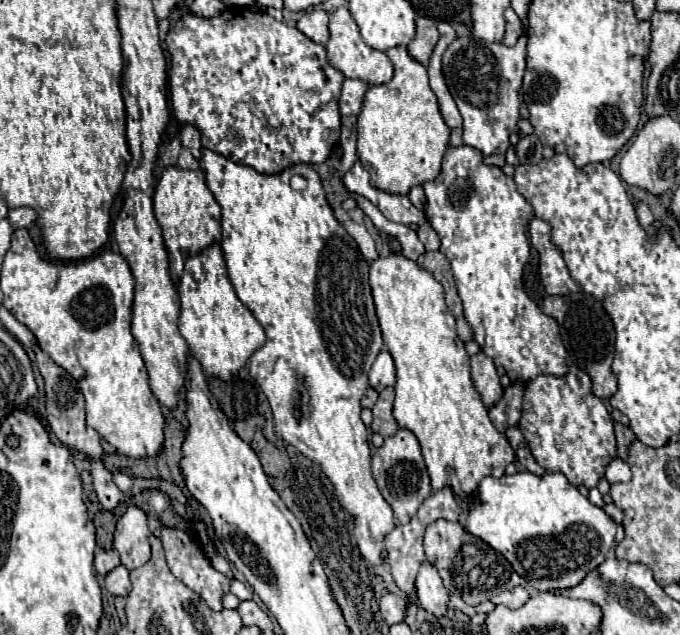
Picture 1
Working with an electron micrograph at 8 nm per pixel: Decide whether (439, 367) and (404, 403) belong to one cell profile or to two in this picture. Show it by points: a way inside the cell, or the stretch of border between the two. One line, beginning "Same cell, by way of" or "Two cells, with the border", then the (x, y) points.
Same cell, by way of (430, 383), (427, 405)

